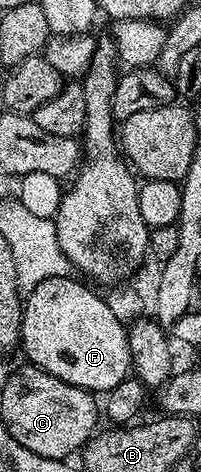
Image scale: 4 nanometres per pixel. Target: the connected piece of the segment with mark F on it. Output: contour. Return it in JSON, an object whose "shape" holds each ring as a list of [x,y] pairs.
{"shape":[[[68,275],[50,277],[42,281],[42,285],[27,292],[20,316],[19,346],[24,347],[24,355],[28,358],[25,360],[31,366],[42,369],[70,385],[78,385],[93,393],[107,393],[114,389],[114,385],[129,378],[132,358],[128,348],[128,333],[125,324],[118,317],[114,317],[114,313],[110,313],[110,305],[103,294],[95,295],[87,282],[72,278]]]}

